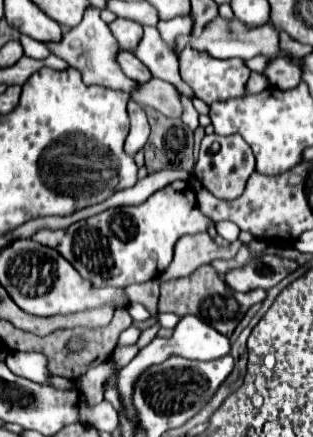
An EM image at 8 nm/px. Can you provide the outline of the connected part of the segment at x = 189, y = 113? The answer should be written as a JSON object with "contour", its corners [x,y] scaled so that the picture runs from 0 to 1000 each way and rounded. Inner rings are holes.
{"contour":[[[578,215],[578,238],[585,238],[585,265],[578,265],[578,275],[623,297],[623,293],[636,288],[636,279],[629,279],[629,265],[636,265],[636,261],[629,261],[629,252],[617,247],[610,229],[604,229],[597,220],[585,220],[585,215]]]}

